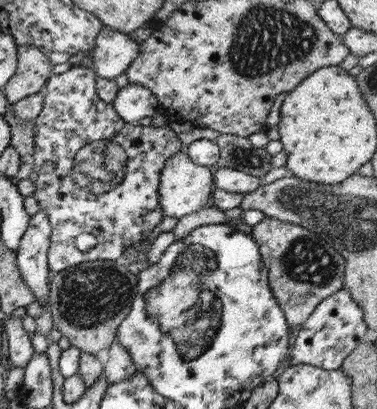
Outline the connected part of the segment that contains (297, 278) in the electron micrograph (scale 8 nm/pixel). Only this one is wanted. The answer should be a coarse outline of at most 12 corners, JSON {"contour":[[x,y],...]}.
{"contour":[[252,226],[289,327],[343,287],[345,259],[318,234]]}

